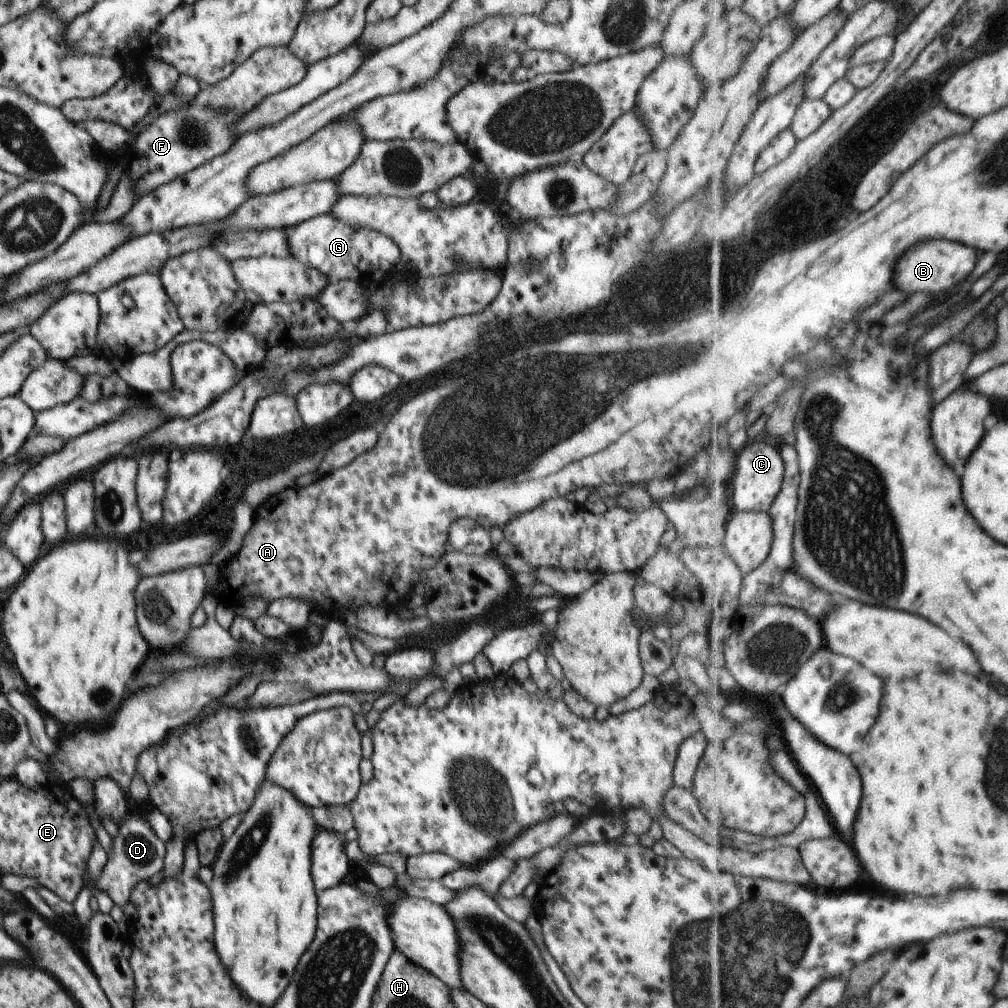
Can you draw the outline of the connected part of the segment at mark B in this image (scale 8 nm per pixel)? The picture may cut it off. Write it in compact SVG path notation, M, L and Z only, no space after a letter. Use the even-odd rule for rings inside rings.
M931 240L931 244L919 244L899 260L899 272L895 272L895 286L905 294L915 292L941 292L953 284L969 278L977 266L977 250L951 240Z

